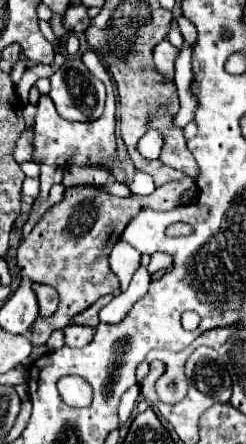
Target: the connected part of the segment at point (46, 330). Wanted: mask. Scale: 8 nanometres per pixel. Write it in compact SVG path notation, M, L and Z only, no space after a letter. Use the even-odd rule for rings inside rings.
M189 176L167 182L165 186L155 188L155 192L149 196L131 194L127 198L117 198L113 194L107 194L99 186L65 188L63 200L43 214L43 218L37 222L37 226L17 250L17 264L21 268L21 276L39 284L49 284L59 294L57 312L45 320L35 322L31 344L45 344L53 330L65 328L69 324L69 318L73 318L73 314L79 314L101 296L113 294L119 288L119 280L111 272L107 258L129 220L145 208L167 212L181 206L181 196L189 188L193 188L193 178Z

